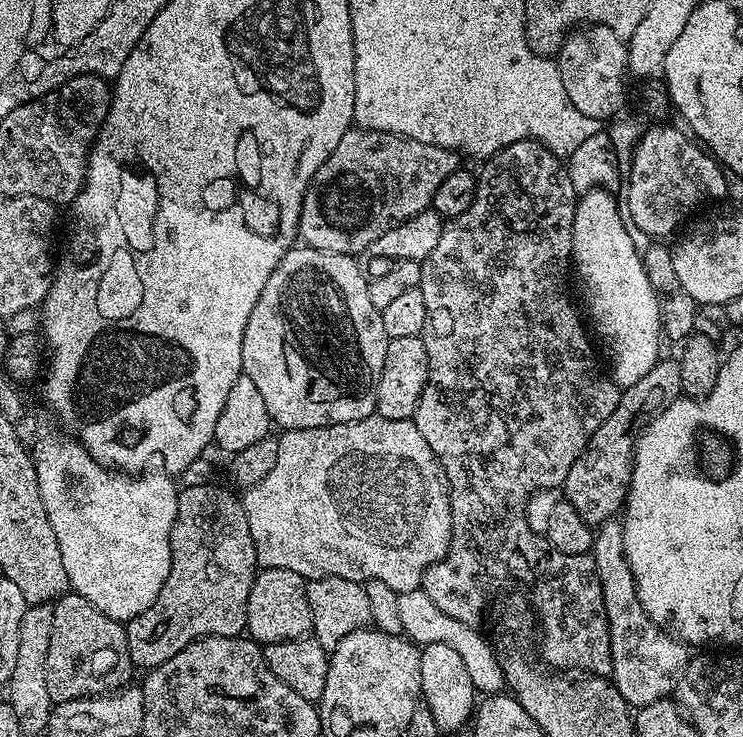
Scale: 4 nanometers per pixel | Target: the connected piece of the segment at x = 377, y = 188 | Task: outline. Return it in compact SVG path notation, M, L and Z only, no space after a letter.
M353 126L308 183L299 239L314 250L347 256L367 253L374 238L382 238L395 224L425 211L434 190L461 164L461 153L451 148Z

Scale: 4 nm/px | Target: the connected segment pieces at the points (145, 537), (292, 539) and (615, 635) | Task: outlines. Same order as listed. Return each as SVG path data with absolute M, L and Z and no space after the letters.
M40 424L33 430L32 436L36 439L36 449L33 447L30 455L32 465L36 468L38 494L42 498L42 506L50 518L50 526L54 526L54 538L58 538L58 550L62 550L62 566L66 566L71 591L76 592L82 598L86 598L86 602L90 602L95 608L102 610L102 614L121 622L130 621L138 614L142 614L142 610L146 610L146 606L150 606L150 602L154 602L154 598L158 598L158 590L162 590L162 582L166 582L166 578L170 574L170 558L172 557L170 554L170 530L174 526L174 518L178 514L178 484L175 484L172 481L175 479L164 470L159 470L160 472L148 470L143 474L129 474L103 468L80 445L79 440L57 430L55 427L53 428L47 428L46 425Z
M373 414L358 422L335 424L325 428L293 428L285 431L283 435L278 439L278 463L270 469L270 474L266 474L266 478L262 478L262 482L247 489L242 496L244 509L250 522L250 538L254 538L257 565L260 568L294 570L294 574L304 577L305 581L321 580L327 576L361 582L377 580L386 582L390 590L399 593L421 587L424 583L424 572L448 552L452 537L452 507L448 497L448 479L444 477L444 468L434 454L434 450L430 450L430 442L422 438L415 419L391 420Z
M619 519L608 520L595 529L590 555L596 560L598 578L602 582L606 622L610 626L610 679L618 694L622 694L633 709L671 697L681 672L688 665L690 648L683 640L676 639L671 632L653 622L646 610L642 610L632 571L624 557L624 526Z

